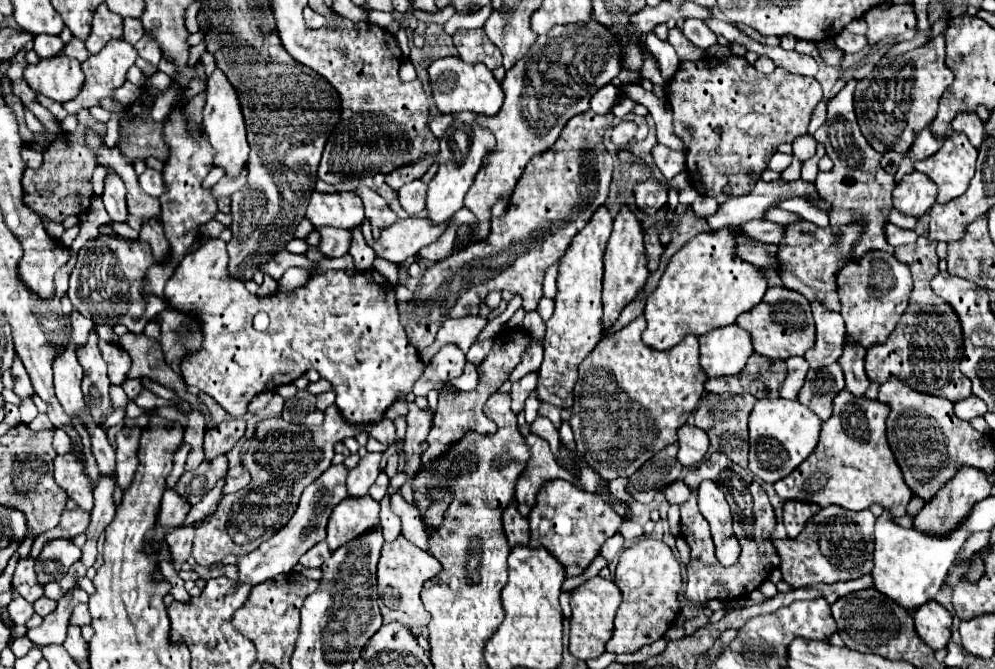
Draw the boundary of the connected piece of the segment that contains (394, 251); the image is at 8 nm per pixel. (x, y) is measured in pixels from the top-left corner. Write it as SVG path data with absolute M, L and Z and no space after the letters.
M429 217L399 219L397 223L387 227L377 241L373 241L368 219L363 220L361 227L366 242L377 251L379 257L389 259L393 263L403 263L407 257L413 257L421 247L427 247L429 243L437 241L449 227L449 221L431 225Z

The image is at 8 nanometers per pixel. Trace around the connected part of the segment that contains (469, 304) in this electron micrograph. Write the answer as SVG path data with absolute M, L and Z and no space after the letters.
M585 111L575 115L565 125L565 135L559 135L555 143L557 149L553 149L553 153L535 155L527 163L521 179L515 185L507 213L499 219L493 219L487 241L465 247L461 253L457 251L445 261L429 267L429 277L421 279L413 301L399 303L401 325L405 327L409 343L415 349L431 345L439 325L443 325L445 319L477 315L477 305L493 289L509 289L511 293L519 293L523 297L525 311L537 307L539 299L543 297L545 269L563 257L563 249L567 249L571 237L575 237L575 229L579 229L579 225L591 217L591 209L607 201L613 159L603 145L603 133L607 127L611 127L613 119L613 113L597 115L593 111Z

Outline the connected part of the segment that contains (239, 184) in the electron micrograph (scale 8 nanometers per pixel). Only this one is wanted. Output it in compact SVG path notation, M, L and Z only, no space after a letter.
M243 167L243 171L237 177L229 177L229 175L221 177L221 181L213 187L213 193L217 199L231 197L235 191L241 191L245 187L245 183L247 183L247 167Z

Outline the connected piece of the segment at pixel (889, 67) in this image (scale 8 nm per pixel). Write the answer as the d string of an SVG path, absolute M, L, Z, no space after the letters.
M945 33L903 55L883 57L871 75L861 79L855 89L855 113L861 133L869 145L873 145L879 153L907 153L915 133L935 119L939 97L953 79L953 71L945 65Z

